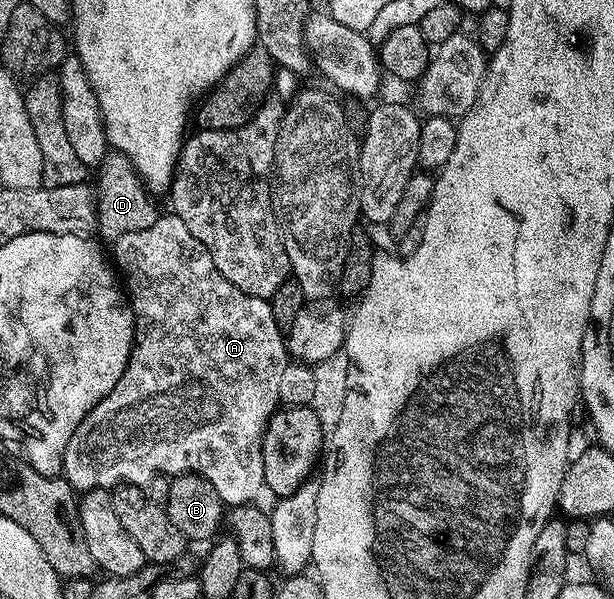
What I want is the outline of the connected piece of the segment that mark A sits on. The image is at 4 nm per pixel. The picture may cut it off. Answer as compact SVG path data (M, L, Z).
M158 216L157 221L151 223L151 227L143 227L143 231L131 231L127 235L116 238L112 245L111 257L123 278L127 300L133 310L133 350L119 383L115 383L113 390L88 413L83 423L75 427L75 435L71 435L61 460L65 480L73 490L89 493L92 489L112 490L119 485L148 486L152 482L149 480L156 473L169 473L168 475L197 473L205 477L207 483L215 487L215 491L219 491L219 499L226 506L256 502L257 496L265 489L261 444L265 438L265 431L269 428L269 420L281 405L279 382L287 364L286 334L275 323L275 315L271 315L269 301L264 297L247 295L239 291L239 287L227 283L227 279L219 275L219 267L215 267L215 259L211 259L207 247L203 247L203 243L199 243L199 239L195 239L195 235L187 231L183 219L178 217Z

